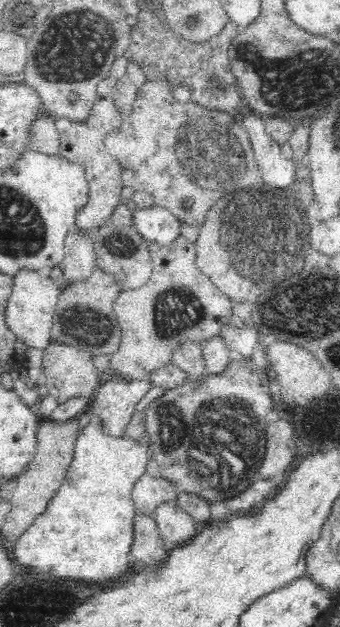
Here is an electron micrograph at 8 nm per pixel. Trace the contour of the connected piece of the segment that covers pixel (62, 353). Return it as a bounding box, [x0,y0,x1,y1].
[40,341,102,403]

